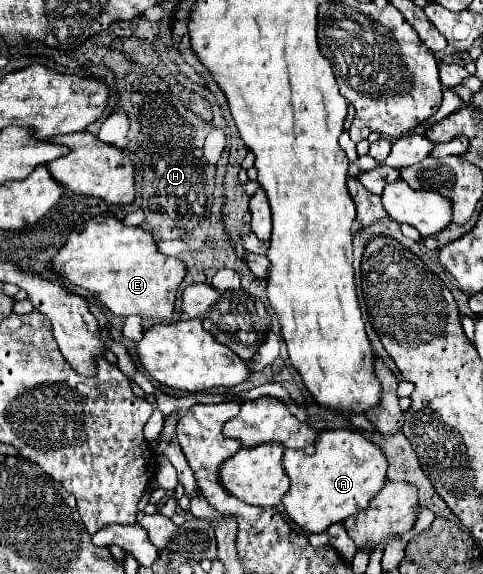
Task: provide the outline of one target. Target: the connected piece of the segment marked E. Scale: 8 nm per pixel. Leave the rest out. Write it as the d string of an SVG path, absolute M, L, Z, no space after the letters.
M103 216L101 222L89 222L83 230L73 230L49 268L61 272L71 284L85 288L119 318L137 314L145 320L169 322L175 292L185 278L185 264L179 258L159 254L155 244L155 238L139 226L129 228L115 216Z

